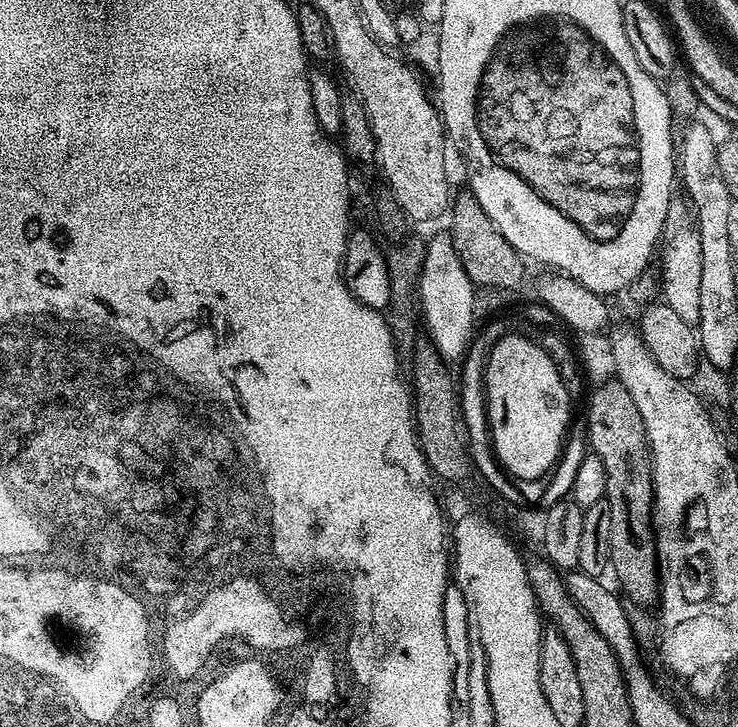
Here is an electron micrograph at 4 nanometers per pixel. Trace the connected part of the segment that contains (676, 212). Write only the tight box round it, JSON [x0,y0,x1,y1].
[661,196,702,325]

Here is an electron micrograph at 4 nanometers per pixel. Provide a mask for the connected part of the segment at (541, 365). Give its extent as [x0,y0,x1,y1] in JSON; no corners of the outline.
[484,334,568,479]

